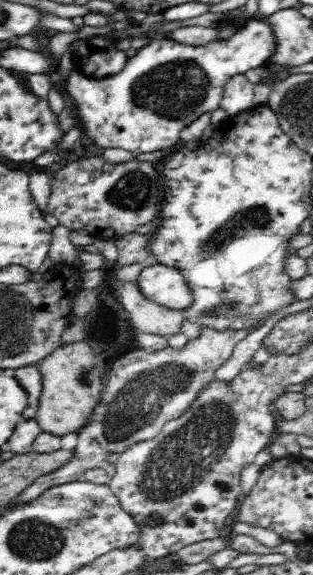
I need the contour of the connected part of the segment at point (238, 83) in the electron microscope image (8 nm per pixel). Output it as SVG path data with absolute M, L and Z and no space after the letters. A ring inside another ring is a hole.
M245 75L232 76L224 86L220 107L229 115L236 115L254 105L254 84Z

